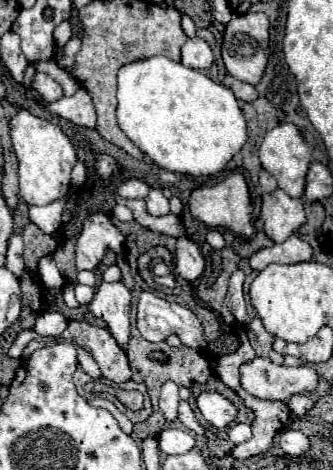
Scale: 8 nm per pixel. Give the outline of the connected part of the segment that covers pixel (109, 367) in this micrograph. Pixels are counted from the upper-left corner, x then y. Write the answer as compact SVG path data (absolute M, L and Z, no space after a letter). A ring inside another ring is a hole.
M71 321L63 331L63 339L73 341L87 349L101 367L105 379L113 383L125 383L131 379L131 369L125 351L115 343L109 329L95 327L85 321Z

